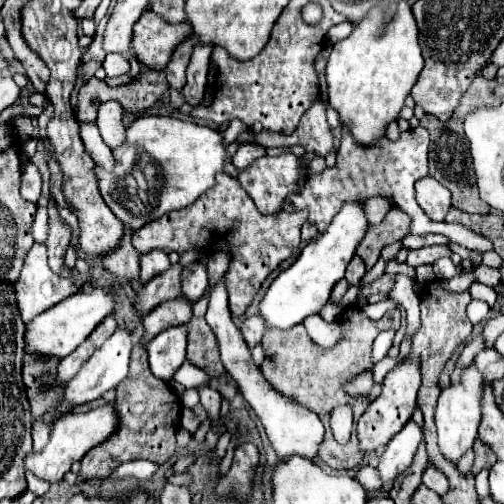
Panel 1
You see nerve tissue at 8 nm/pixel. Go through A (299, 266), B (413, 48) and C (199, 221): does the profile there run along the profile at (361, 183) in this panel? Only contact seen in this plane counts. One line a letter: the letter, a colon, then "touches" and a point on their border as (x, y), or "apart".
A: touches (339, 210)
B: touches (357, 141)
C: touches (298, 210)

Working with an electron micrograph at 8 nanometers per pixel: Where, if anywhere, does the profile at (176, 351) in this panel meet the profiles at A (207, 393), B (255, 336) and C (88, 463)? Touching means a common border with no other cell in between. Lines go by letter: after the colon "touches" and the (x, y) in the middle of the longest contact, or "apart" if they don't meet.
A: apart
B: apart
C: touches (150, 368)

